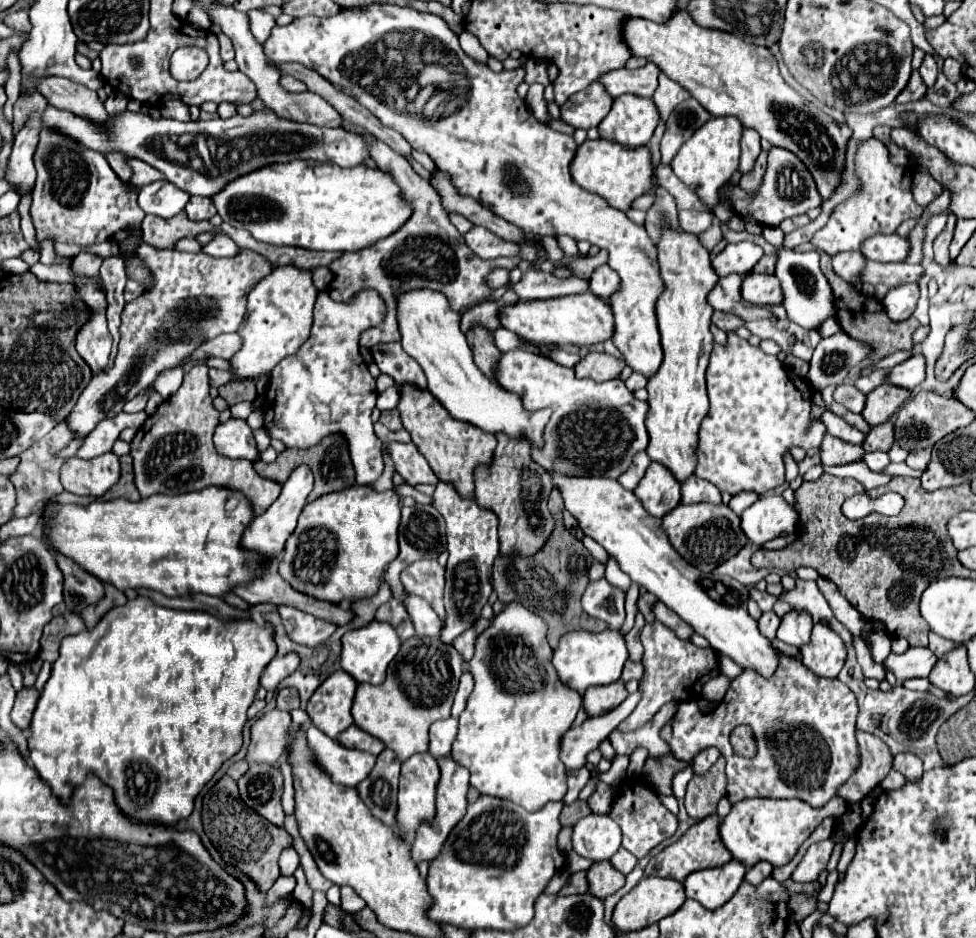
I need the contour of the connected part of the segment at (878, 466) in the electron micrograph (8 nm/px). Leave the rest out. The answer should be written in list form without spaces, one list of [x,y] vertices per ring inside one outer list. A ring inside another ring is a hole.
[[[874,451],[874,453],[866,453],[864,455],[864,461],[870,465],[872,471],[882,471],[890,463],[890,457],[888,457],[888,453]]]

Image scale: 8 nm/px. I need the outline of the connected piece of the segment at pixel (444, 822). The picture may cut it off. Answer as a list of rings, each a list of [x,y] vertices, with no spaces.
[[[446,757],[446,759],[440,759],[440,771],[442,771],[442,777],[440,777],[440,783],[438,783],[438,795],[436,795],[436,815],[422,823],[420,827],[422,829],[416,829],[416,841],[412,843],[412,857],[416,863],[424,861],[424,859],[434,859],[438,857],[446,837],[450,835],[450,829],[454,829],[454,825],[466,815],[466,793],[468,793],[468,779],[470,779],[470,773],[460,767],[458,763],[452,761],[452,757]]]

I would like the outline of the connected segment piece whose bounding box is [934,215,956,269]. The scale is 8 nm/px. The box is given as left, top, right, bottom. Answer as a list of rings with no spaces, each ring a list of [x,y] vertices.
[[[950,215],[950,219],[948,219],[948,225],[944,227],[944,231],[936,237],[936,241],[934,241],[934,259],[946,269],[948,267],[948,263],[950,263],[950,257],[948,257],[948,245],[950,245],[950,241],[952,241],[952,231],[950,229],[954,229],[954,223],[956,223],[956,215]]]

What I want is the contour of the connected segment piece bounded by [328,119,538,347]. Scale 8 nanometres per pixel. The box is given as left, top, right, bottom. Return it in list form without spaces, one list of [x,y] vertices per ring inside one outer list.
[[[346,119],[342,121],[342,129],[360,133],[360,137],[366,141],[368,153],[374,159],[374,163],[378,165],[378,169],[390,173],[396,179],[396,183],[402,187],[402,195],[414,209],[414,213],[406,221],[406,225],[400,227],[390,237],[380,239],[376,245],[362,249],[362,251],[342,253],[342,257],[334,259],[328,265],[328,269],[334,275],[330,281],[330,287],[328,287],[328,295],[332,299],[344,301],[344,299],[350,299],[356,291],[360,291],[364,287],[372,287],[386,301],[388,315],[386,315],[384,323],[378,327],[372,327],[360,335],[362,347],[374,347],[378,343],[400,341],[398,319],[396,319],[396,301],[394,301],[394,297],[398,297],[398,293],[406,293],[410,289],[434,289],[434,291],[440,291],[442,295],[446,295],[446,299],[450,301],[450,309],[460,313],[468,305],[474,305],[476,301],[480,301],[492,293],[492,289],[486,285],[484,277],[494,267],[514,269],[520,261],[534,263],[538,259],[538,249],[534,249],[534,245],[520,245],[520,253],[514,257],[496,257],[496,259],[488,259],[488,261],[480,259],[478,255],[472,253],[472,249],[464,243],[462,235],[458,233],[458,229],[454,229],[454,225],[450,223],[448,213],[442,209],[436,189],[426,179],[422,179],[402,155],[394,153],[386,143],[378,141],[366,129],[352,125]]]

